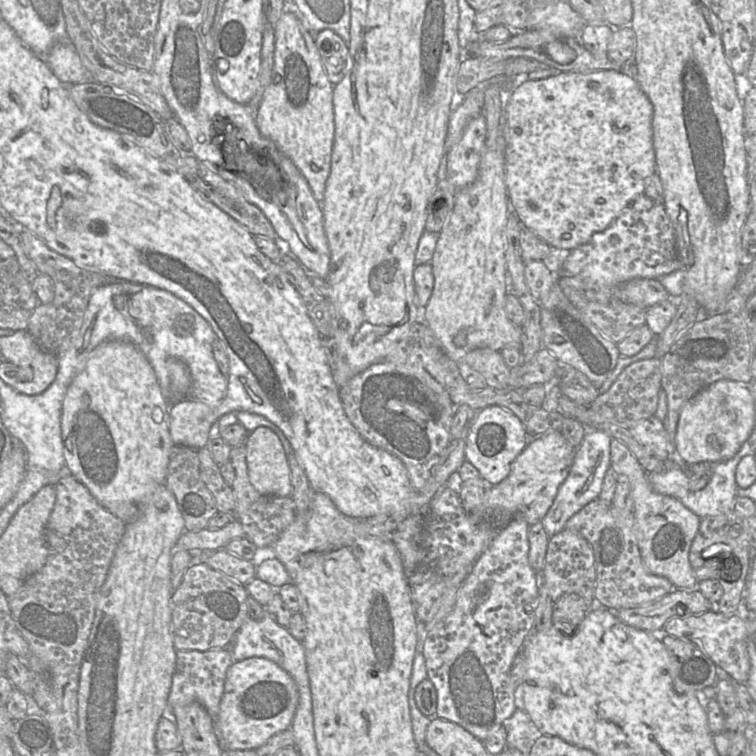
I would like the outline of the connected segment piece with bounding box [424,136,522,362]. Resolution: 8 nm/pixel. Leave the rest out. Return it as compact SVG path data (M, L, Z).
M499 136L497 141L496 141L496 145L491 146L491 147L486 147L486 140L485 140L484 152L483 152L482 159L481 159L481 162L480 162L480 165L479 165L479 170L478 170L478 174L477 174L476 179L471 184L457 190L457 193L455 195L454 206L453 206L452 212L450 214L450 217L445 222L444 226L442 227L442 230L439 233L437 244L436 244L436 247L435 247L432 259L430 261L433 276L434 276L434 286L433 286L433 291L432 291L432 295L430 297L430 300L428 301L428 303L427 303L426 307L425 307L425 310L424 310L424 321L428 325L428 327L432 330L435 337L440 342L442 348L444 349L446 354L449 356L449 358L451 358L455 362L464 362L465 356L470 351L475 350L477 348L490 348L490 349L492 349L494 351L498 351L498 352L500 352L504 347L520 347L520 349L521 349L521 336L522 336L521 327L518 327L518 326L514 325L507 318L506 312L505 312L505 298L506 298L506 289L505 288L507 286L506 285L506 279L505 279L505 275L506 275L506 269L505 269L505 228L506 228L507 217L508 217L510 209L511 208L509 206L509 198L508 198L508 193L507 193L507 187L506 187L506 183L505 183L505 139L504 139L503 136Z

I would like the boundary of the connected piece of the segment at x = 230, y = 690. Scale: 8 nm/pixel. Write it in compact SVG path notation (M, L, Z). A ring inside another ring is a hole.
M263 657L234 661L228 668L219 714L214 720L218 739L226 750L256 750L273 735L291 727L298 705L299 693L291 676L275 662Z

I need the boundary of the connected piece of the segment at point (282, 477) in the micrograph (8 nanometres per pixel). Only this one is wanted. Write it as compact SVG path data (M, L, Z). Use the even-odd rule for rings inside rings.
M259 426L248 433L245 450L249 480L255 490L262 495L291 497L289 462L277 434Z

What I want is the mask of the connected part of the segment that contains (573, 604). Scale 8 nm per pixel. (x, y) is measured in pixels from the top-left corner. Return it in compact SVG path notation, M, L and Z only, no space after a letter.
M565 593L553 604L552 625L566 635L572 635L590 610L578 594Z

